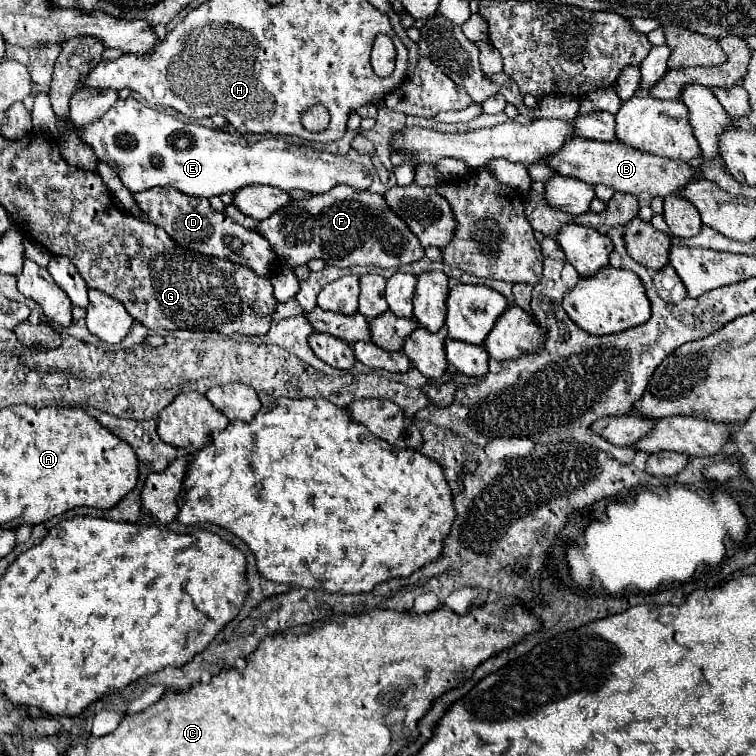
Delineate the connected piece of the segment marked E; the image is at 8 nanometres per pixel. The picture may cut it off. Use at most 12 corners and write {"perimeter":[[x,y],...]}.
{"perimeter":[[116,101],[78,137],[132,193],[366,191],[356,161]]}

